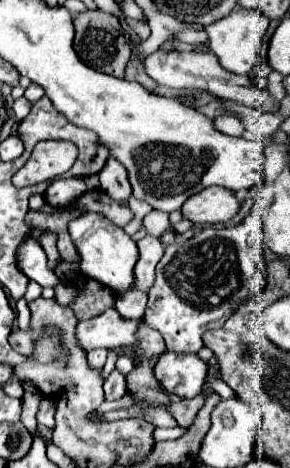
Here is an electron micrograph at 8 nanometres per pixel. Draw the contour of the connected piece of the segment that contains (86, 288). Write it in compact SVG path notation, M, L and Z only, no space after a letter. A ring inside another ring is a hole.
M86 278L86 282L74 282L74 286L78 288L78 296L70 304L70 308L76 312L76 316L80 320L94 318L94 316L102 314L106 308L114 306L112 290L102 286L100 282Z

